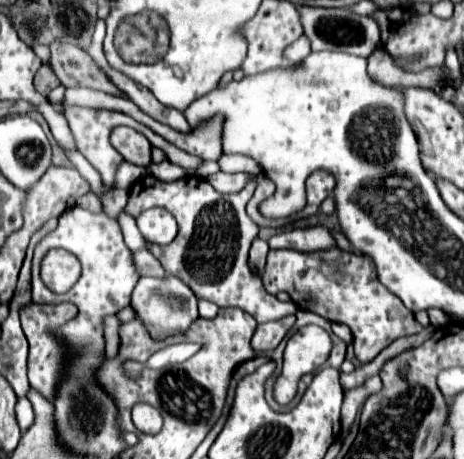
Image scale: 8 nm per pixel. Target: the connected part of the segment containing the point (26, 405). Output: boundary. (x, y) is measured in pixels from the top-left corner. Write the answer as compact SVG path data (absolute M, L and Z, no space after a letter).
M20 397L16 403L16 417L20 423L20 429L26 431L26 427L30 427L30 423L34 421L34 413L32 413L32 405L26 397Z

